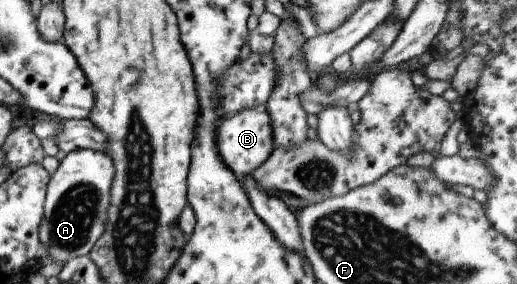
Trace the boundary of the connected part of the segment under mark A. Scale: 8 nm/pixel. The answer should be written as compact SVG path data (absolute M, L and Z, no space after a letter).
M76 149L66 153L54 174L49 176L46 185L42 222L38 226L38 240L42 244L39 253L43 251L51 262L66 262L89 253L106 226L104 220L106 220L108 192L110 192L108 184L112 182L112 174L114 174L112 162L104 151Z

